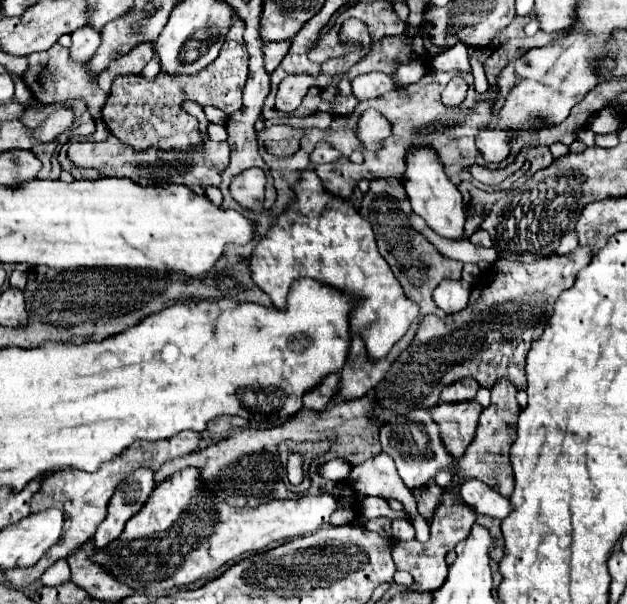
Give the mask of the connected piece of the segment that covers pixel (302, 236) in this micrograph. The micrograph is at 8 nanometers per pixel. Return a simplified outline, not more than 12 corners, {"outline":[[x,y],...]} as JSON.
{"outline":[[311,168],[249,258],[285,306],[315,278],[361,298],[351,332],[371,360],[419,316],[371,222]]}

